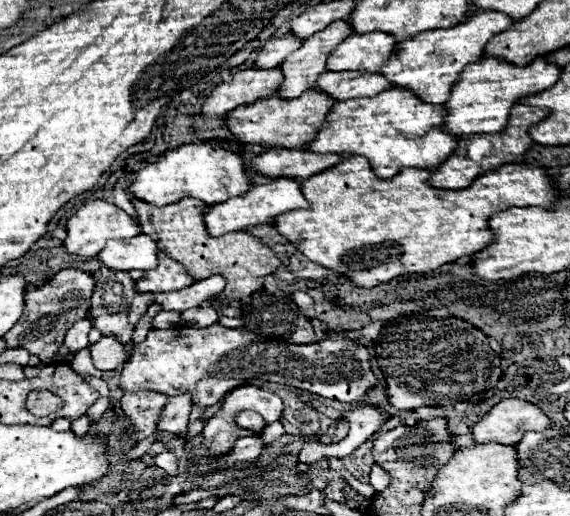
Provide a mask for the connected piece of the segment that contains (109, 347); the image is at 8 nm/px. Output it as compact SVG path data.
M100 338L98 344L90 346L90 352L94 366L102 372L116 370L120 364L124 364L130 358L124 344L118 342L116 338Z

